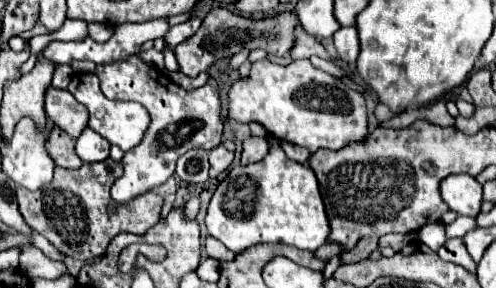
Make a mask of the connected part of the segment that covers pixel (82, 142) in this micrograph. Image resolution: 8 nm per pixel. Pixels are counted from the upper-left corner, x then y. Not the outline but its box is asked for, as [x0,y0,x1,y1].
[76,127,110,163]

